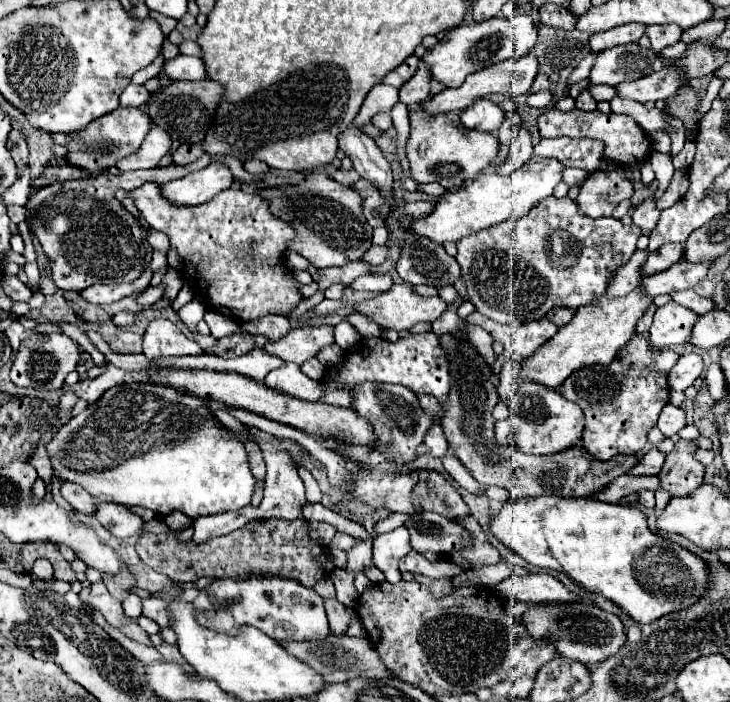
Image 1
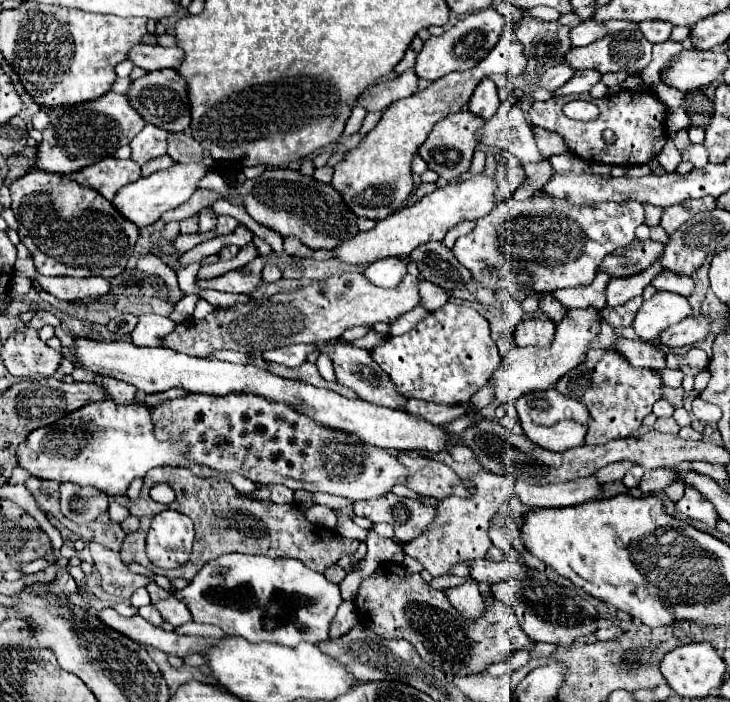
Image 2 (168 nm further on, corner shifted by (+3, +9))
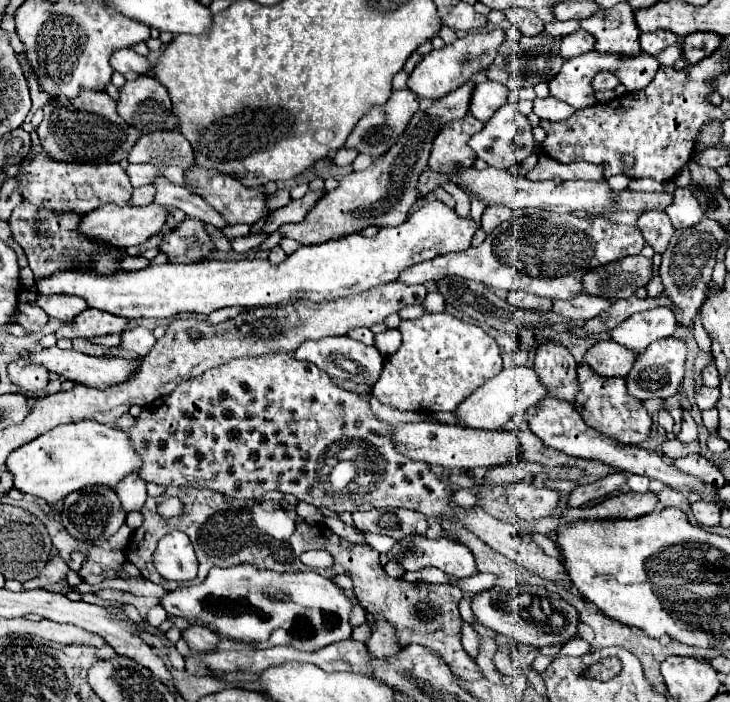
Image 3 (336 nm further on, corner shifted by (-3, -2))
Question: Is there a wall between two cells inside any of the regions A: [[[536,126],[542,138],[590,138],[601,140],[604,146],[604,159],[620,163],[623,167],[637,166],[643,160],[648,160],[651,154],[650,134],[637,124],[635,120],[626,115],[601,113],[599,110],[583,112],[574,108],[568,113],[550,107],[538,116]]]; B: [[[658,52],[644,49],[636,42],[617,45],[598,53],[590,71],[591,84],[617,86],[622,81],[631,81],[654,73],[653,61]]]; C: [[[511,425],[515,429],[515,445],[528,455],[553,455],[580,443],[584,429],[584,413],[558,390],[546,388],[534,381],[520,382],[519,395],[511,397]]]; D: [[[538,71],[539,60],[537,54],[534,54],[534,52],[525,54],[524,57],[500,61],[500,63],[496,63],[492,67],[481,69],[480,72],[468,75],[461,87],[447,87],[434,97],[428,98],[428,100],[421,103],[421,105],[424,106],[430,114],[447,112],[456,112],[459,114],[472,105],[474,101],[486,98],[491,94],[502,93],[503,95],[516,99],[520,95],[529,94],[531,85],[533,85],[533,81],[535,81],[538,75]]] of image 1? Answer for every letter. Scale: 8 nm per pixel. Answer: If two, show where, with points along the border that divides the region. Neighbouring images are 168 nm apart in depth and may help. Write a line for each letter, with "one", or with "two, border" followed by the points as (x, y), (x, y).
A: one
B: one
C: one
D: one

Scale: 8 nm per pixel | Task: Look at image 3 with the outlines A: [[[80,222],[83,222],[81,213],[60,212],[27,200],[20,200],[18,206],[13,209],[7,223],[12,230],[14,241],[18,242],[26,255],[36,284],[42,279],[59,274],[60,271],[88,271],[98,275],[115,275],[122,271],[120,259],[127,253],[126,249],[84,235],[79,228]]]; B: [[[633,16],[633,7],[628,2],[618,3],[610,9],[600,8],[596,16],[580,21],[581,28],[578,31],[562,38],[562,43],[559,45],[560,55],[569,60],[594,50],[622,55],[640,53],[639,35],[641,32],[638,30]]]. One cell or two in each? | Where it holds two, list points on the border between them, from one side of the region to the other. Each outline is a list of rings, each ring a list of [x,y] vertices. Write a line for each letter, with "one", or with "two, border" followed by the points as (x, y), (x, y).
A: one
B: two, border (581, 28), (587, 30), (593, 36), (595, 39), (595, 49)

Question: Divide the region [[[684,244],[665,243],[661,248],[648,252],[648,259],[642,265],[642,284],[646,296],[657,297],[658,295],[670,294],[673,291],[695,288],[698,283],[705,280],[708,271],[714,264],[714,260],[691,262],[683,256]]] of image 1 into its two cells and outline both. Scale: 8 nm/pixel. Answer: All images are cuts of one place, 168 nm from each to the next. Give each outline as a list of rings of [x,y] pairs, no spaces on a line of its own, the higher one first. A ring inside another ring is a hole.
[[[665,243],[661,248],[648,252],[648,259],[642,265],[644,276],[654,275],[654,273],[669,269],[671,265],[684,258],[684,244]]]
[[[685,258],[676,261],[669,269],[642,277],[646,296],[670,294],[673,291],[695,288],[705,280],[714,260],[691,262]]]

